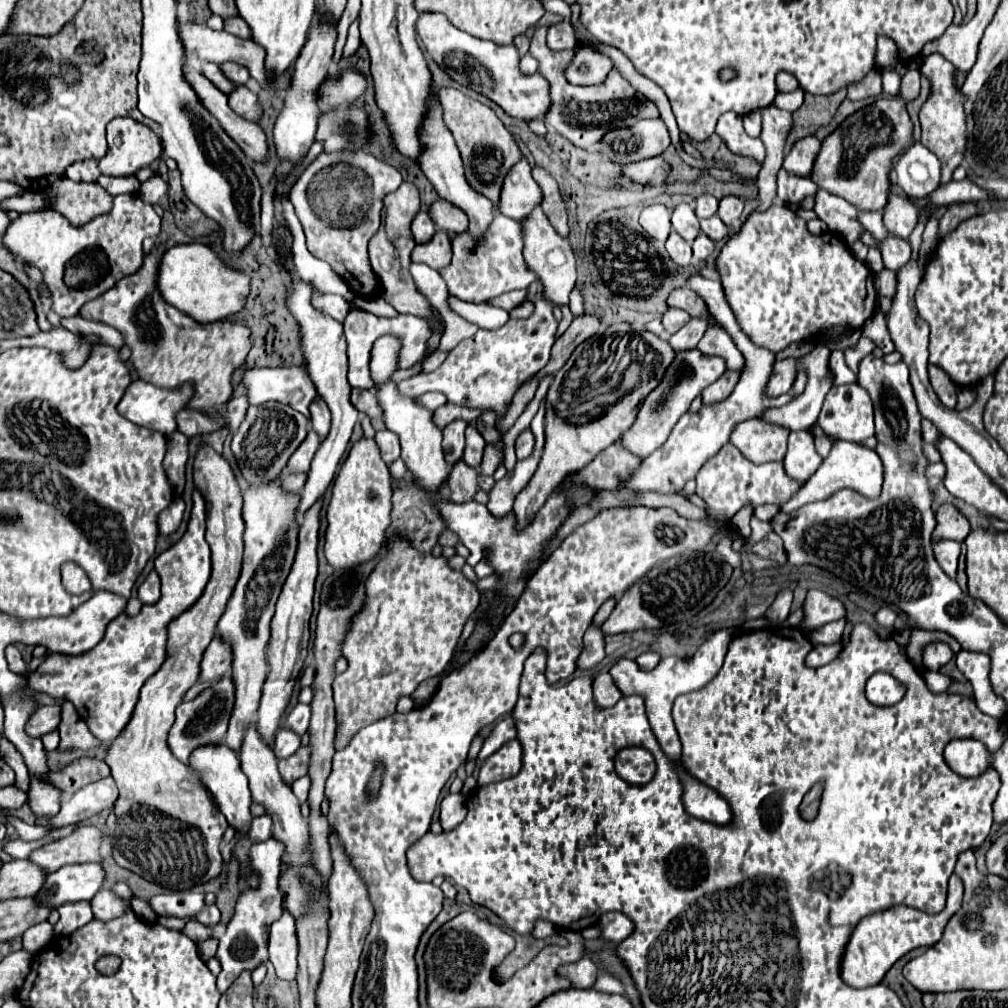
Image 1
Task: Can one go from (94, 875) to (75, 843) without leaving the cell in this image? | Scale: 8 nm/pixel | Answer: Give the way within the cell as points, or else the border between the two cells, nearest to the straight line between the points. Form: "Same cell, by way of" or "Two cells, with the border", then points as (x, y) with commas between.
Two cells, with the border (50, 872), (58, 871), (59, 869), (61, 869), (61, 867), (70, 864), (86, 863), (89, 861), (102, 862)

